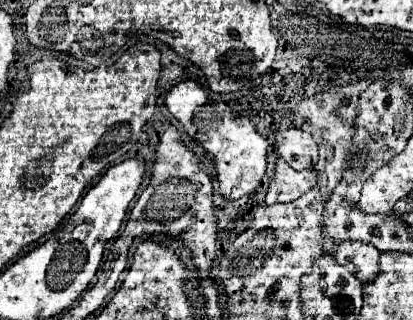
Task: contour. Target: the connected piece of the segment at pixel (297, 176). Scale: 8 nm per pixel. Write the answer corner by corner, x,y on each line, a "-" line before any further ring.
282,158
276,160
274,178
266,192
266,204
292,202
316,186
316,170
294,170

